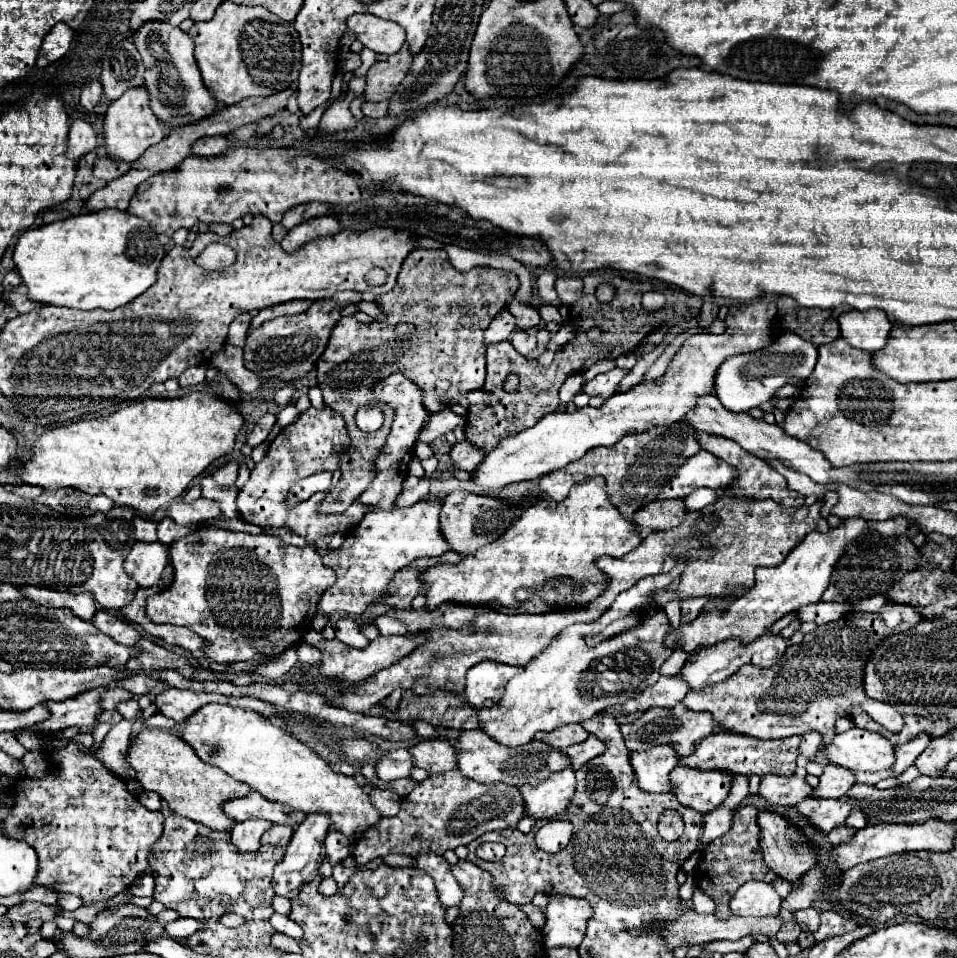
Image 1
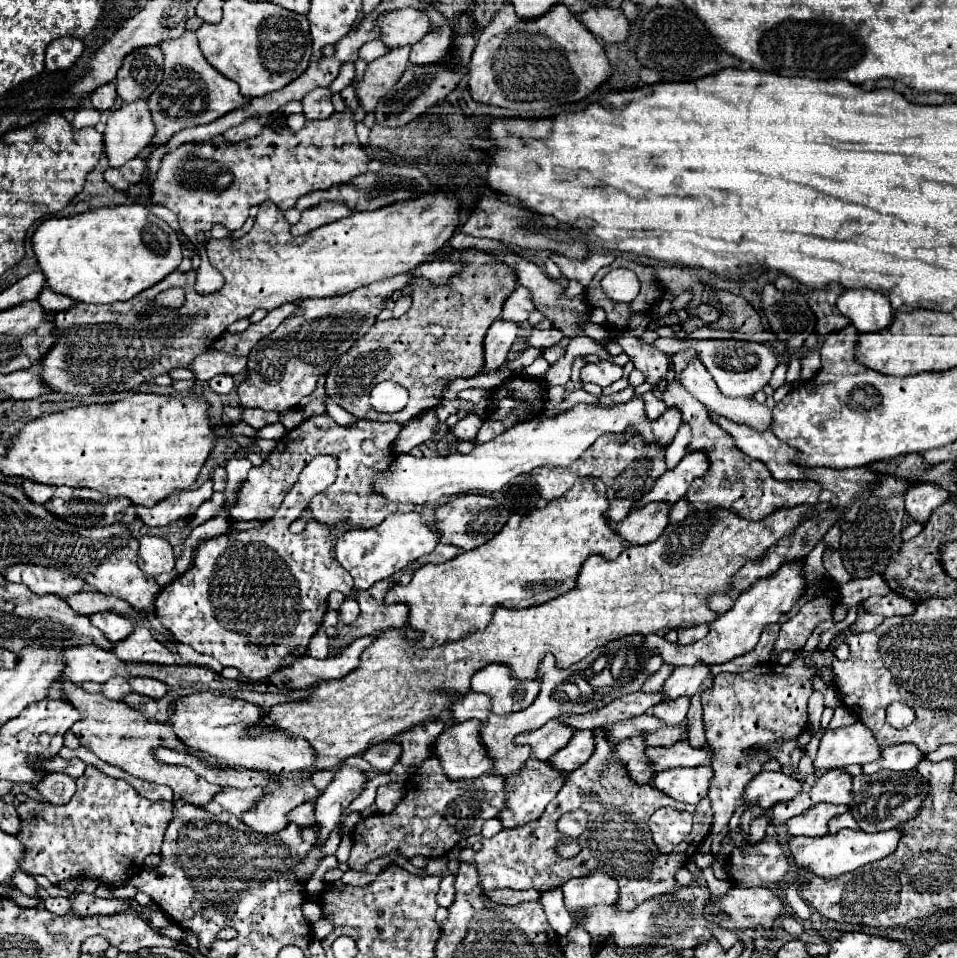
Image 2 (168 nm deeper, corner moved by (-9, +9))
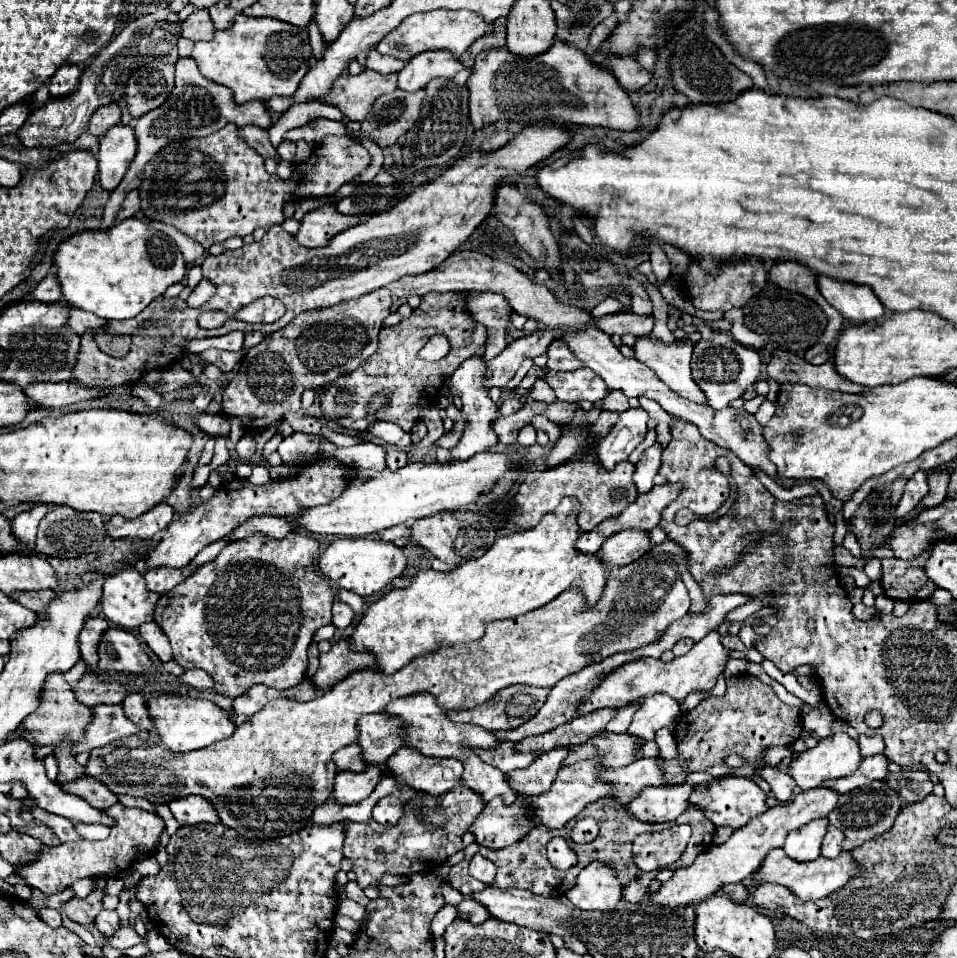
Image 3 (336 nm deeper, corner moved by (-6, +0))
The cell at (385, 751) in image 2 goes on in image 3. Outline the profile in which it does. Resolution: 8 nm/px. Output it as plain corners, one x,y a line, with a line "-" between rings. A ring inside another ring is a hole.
350,744
342,750
338,750
338,754
334,754
334,762
336,762
338,770
350,770
350,772
366,770
366,760
364,760
362,748
358,744

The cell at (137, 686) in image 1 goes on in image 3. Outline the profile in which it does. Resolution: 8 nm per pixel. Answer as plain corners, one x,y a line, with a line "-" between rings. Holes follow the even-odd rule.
130,692
126,696
126,700
122,702
122,708
126,712
126,716
136,724
136,726
142,726
142,730
150,730
154,732
154,722
150,718
150,712
148,712
148,704
146,704
146,698
138,692

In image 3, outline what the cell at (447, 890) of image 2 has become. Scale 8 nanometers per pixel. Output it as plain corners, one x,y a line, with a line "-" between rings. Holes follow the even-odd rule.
444,904
444,906
434,914
434,918
432,918
432,934
434,934
434,936
442,936
444,930
446,930
446,926
448,926
452,920
456,920
456,916
458,916
456,906

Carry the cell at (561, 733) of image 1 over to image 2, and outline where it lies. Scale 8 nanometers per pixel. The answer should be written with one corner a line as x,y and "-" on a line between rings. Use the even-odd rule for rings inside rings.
549,721
537,731
523,733
515,737
515,745
531,745
531,755
535,759
547,761
553,751
561,749
563,745
569,743
569,737
573,735
573,729
567,725
559,725
559,721

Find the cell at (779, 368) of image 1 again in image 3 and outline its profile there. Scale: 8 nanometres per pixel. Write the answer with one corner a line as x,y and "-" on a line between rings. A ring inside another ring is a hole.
702,328
702,340
694,346
692,354
692,374
698,386
704,390
710,408
722,410
756,384
762,374
762,358
756,350
736,344
730,334

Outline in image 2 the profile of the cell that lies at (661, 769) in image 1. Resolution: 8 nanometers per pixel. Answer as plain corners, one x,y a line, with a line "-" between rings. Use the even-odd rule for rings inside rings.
629,737
613,747
613,757
625,765
625,771
637,783
653,781
653,767
645,761
645,745
641,737

